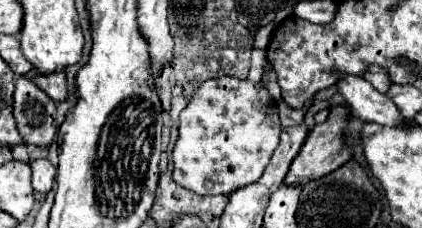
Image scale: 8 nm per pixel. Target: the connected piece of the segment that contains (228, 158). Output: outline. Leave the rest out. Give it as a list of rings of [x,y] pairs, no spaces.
[[[233,76],[205,80],[181,112],[173,178],[197,194],[231,194],[261,178],[279,144],[277,104],[263,84]]]

